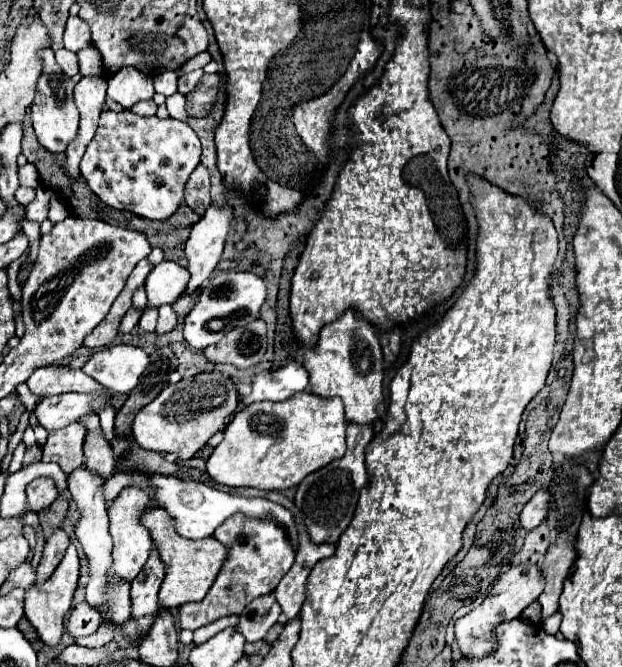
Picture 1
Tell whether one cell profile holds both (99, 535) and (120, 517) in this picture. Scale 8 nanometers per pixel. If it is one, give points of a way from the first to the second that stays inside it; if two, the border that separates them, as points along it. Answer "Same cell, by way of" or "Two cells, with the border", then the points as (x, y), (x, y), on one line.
Two cells, with the border (108, 504), (109, 532), (112, 536), (113, 559), (113, 565), (109, 570), (109, 574), (117, 575), (130, 581)

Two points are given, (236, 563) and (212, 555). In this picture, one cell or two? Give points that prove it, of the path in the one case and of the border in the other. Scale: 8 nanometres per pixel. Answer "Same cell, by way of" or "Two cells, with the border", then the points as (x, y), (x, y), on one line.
Two cells, with the border (179, 608), (189, 602), (201, 601), (215, 583), (221, 568), (223, 568), (223, 564), (228, 556), (228, 550), (213, 536)

